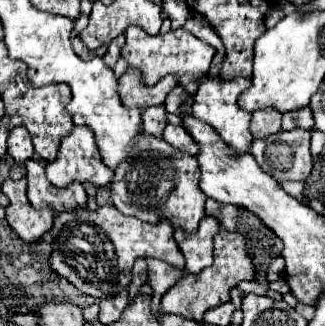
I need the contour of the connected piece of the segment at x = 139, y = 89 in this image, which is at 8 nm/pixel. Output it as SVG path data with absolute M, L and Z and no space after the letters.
M126 71L118 79L118 95L126 107L138 107L140 113L150 105L162 105L166 95L178 85L176 75L162 77L154 87L146 87L138 71Z

